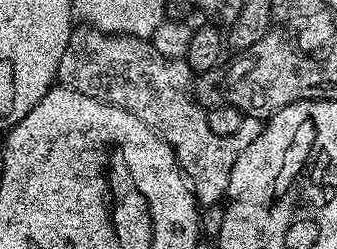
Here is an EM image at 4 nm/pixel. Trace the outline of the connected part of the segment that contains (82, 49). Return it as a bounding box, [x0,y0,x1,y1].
[56,24,264,207]

